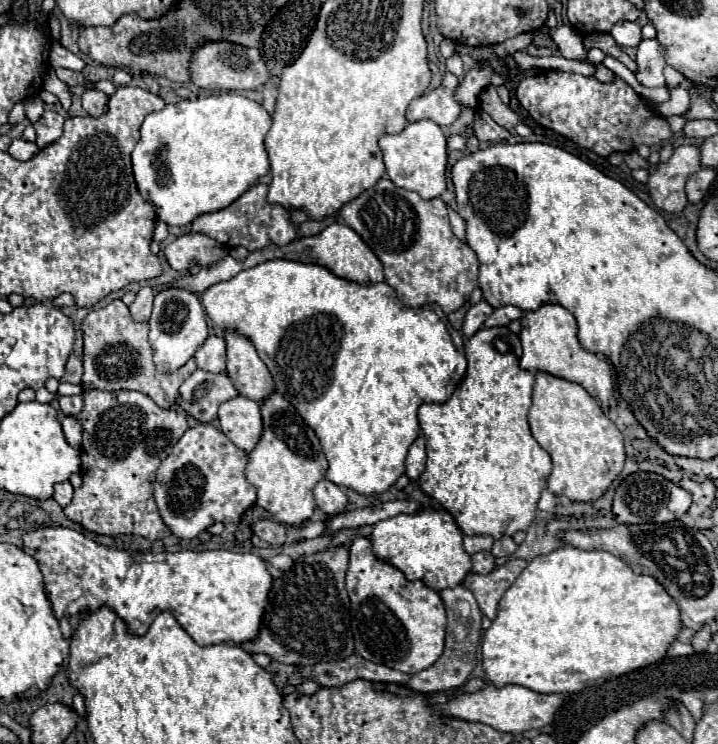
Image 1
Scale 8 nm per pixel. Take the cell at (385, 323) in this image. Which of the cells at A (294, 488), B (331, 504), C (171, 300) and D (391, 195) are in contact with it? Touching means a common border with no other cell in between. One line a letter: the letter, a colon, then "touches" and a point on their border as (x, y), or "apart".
A: touches (308, 426)
B: touches (334, 483)
C: touches (203, 309)
D: touches (411, 306)

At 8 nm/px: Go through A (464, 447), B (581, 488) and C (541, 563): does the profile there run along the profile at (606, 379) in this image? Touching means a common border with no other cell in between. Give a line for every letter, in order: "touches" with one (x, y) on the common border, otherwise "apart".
A: touches (521, 356)
B: touches (578, 384)
C: apart

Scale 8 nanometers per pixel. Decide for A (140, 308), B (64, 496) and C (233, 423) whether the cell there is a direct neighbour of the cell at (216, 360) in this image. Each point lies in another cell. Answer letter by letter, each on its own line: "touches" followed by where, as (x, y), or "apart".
A: apart
B: apart
C: apart

